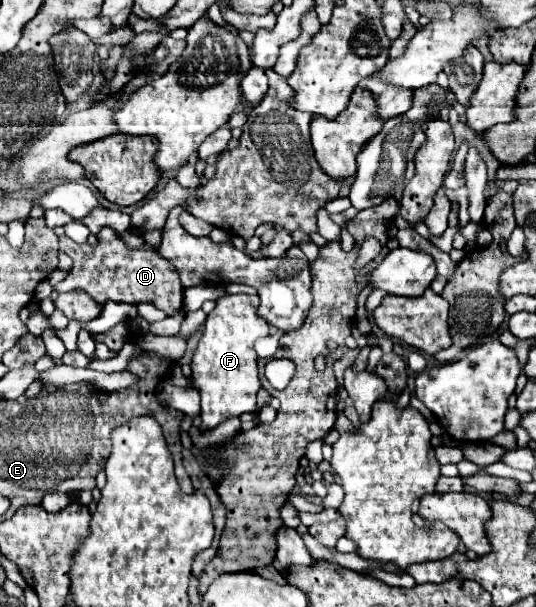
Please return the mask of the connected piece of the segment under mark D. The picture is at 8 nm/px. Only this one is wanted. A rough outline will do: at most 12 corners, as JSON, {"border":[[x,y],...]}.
{"border":[[103,226],[97,244],[61,236],[73,258],[59,292],[183,308],[177,270],[147,242]]}

